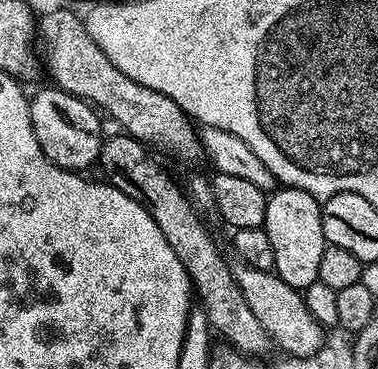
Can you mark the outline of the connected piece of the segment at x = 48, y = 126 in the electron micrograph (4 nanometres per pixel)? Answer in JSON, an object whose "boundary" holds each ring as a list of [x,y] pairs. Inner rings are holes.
{"boundary":[[[58,88],[50,89],[30,95],[33,132],[50,162],[66,170],[87,172],[90,166],[94,167],[98,163],[103,147],[105,131],[99,123],[100,115],[90,102]]]}

